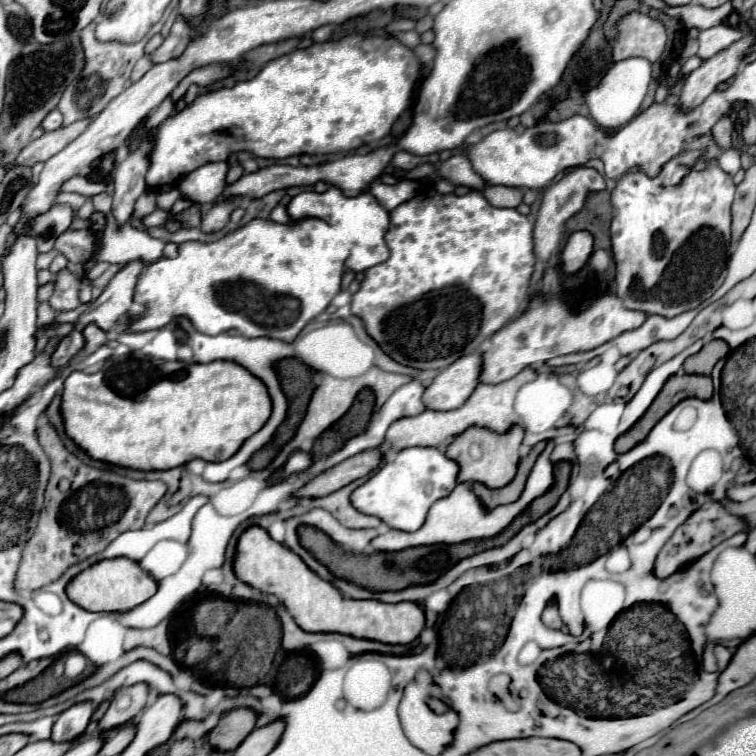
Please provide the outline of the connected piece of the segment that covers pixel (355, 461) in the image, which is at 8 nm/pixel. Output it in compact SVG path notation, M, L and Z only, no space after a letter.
M377 448L373 450L365 450L357 456L351 456L347 460L343 460L341 464L321 472L319 476L315 476L313 480L309 480L305 486L301 486L301 490L295 492L297 498L319 498L319 496L327 496L343 486L347 486L349 482L369 474L373 468L377 468L381 462L381 452Z

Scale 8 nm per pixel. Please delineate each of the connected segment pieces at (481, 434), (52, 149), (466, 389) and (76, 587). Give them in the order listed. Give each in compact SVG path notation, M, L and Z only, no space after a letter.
M513 424L507 432L499 434L493 432L489 428L481 428L481 426L469 426L465 432L461 432L447 448L447 456L453 458L459 464L459 482L483 482L489 488L501 488L507 486L517 472L517 464L519 464L519 446L523 440L523 428Z
M83 118L77 120L65 128L59 128L55 132L45 132L39 140L33 140L15 160L15 164L25 164L25 166L33 166L35 162L45 162L51 156L55 156L57 152L61 152L69 142L73 142L91 122L93 118Z
M481 352L467 354L441 370L433 384L425 390L423 402L431 410L455 410L467 402L479 384L483 356Z
M129 558L101 560L79 572L65 588L71 602L89 612L127 612L157 592L157 582Z

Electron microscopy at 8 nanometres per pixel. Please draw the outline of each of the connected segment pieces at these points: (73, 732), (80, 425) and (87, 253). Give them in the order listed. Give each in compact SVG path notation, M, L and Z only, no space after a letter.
M79 702L79 704L73 704L71 708L63 710L53 724L51 740L65 742L65 740L73 740L73 738L81 736L89 726L93 710L95 710L93 702Z
M139 352L111 358L99 372L75 374L77 382L69 390L69 376L61 396L61 416L67 436L85 450L93 460L109 462L133 470L171 470L193 458L207 462L223 462L231 458L245 438L255 434L269 420L269 394L259 378L241 370L235 362L185 364L165 362Z
M67 230L57 236L55 248L71 262L87 262L95 252L95 234L91 230Z

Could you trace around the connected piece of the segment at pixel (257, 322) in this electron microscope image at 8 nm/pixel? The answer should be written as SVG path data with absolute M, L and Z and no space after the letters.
M253 218L215 242L183 242L175 258L161 258L141 272L133 300L143 306L143 312L131 320L127 332L157 330L177 316L185 316L191 320L193 328L203 334L239 330L247 338L267 336L293 342L303 326L321 314L331 304L333 296L339 294L347 256L349 244L321 218L303 218L289 224Z

